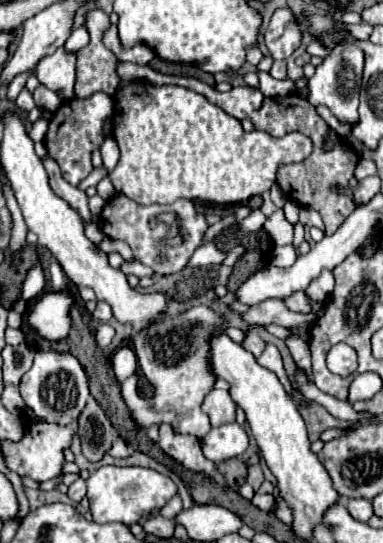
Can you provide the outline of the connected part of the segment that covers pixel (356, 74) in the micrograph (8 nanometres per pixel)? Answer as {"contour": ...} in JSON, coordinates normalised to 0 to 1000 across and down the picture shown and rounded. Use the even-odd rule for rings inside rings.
{"contour":[[[893,81],[877,85],[867,92],[867,99],[856,99],[846,107],[846,114],[825,125],[825,136],[804,147],[809,158],[809,188],[815,195],[846,192],[862,199],[862,206],[898,228],[930,232],[930,225],[940,225],[935,214],[935,173],[945,162],[945,125],[950,125],[950,99],[940,88],[919,85],[919,81]]]}

